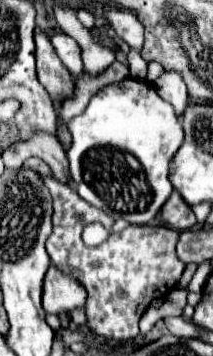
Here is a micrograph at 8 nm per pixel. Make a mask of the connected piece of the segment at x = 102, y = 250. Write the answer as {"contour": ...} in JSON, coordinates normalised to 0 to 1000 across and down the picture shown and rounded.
{"contour":[[[239,494],[192,500],[249,556],[249,652],[221,669],[221,713],[277,758],[371,781],[408,815],[408,921],[502,955],[615,955],[653,938],[653,893],[690,871],[718,837],[775,837],[803,820],[869,742],[822,713],[840,652],[784,635],[596,635],[577,652],[521,652],[521,663],[427,697],[399,691],[380,657],[427,624],[474,624],[521,640],[531,612],[484,590],[408,573],[352,528],[315,528]]]}

